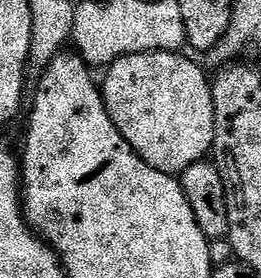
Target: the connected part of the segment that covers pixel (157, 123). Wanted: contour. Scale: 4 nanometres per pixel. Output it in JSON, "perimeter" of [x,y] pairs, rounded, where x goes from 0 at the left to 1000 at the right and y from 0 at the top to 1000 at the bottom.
{"perimeter":[[[628,187],[628,209],[605,209],[605,223],[621,223],[628,245],[605,245],[605,324],[575,331],[575,353],[598,360],[598,381],[575,374],[575,446],[529,446],[529,460],[475,460],[460,468],[460,482],[483,500],[490,525],[506,525],[517,554],[552,583],[567,583],[567,597],[617,619],[690,626],[720,597],[785,579],[820,529],[820,356],[805,335],[812,288],[801,270],[789,277],[770,237],[739,230],[713,194],[644,209],[644,187]]]}

